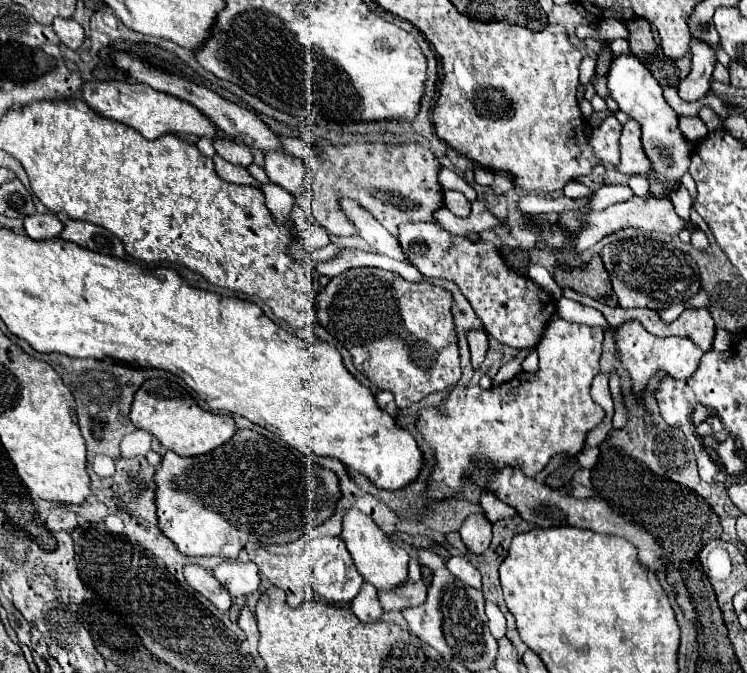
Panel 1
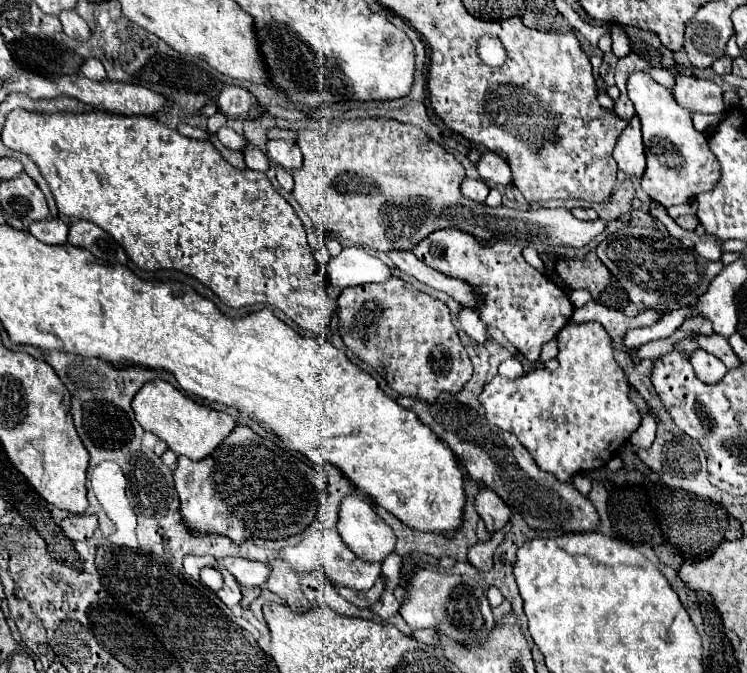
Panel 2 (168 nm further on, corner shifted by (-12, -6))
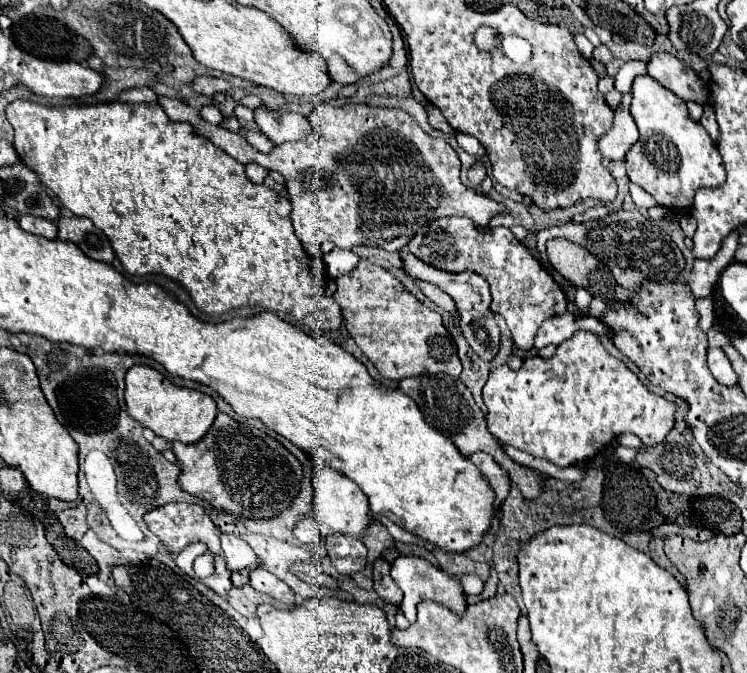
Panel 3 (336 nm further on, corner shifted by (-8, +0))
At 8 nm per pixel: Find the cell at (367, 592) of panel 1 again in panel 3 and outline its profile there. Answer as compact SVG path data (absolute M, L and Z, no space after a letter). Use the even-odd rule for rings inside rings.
M382 557L376 559L372 575L374 575L374 591L378 593L378 597L384 603L398 605L400 599L402 599L402 591L396 587L396 583L390 577L390 563L386 559L382 559Z

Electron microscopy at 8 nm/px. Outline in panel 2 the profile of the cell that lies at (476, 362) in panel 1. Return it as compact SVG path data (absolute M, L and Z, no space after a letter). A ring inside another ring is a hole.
M460 309L458 311L458 317L460 317L460 325L464 329L464 333L468 333L474 341L478 343L486 343L486 325L484 321L480 319L480 315L474 311L474 309Z

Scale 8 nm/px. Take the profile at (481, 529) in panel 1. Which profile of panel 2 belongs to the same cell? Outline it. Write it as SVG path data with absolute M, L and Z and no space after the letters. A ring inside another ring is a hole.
M478 485L474 507L490 533L500 531L510 519L510 509L504 505L504 501L492 493L492 489L484 489L484 485Z

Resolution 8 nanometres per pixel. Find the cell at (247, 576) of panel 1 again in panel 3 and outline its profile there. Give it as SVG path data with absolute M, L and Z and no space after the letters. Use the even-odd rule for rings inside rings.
M226 533L220 535L220 541L222 541L222 551L224 551L230 571L244 571L256 565L258 555L248 543L238 539L236 535L226 535Z

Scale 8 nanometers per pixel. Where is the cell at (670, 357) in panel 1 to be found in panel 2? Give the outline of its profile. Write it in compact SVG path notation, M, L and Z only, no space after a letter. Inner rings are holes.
M704 349L694 351L690 355L690 359L692 359L692 367L694 367L698 379L702 379L704 383L716 383L716 381L724 379L724 373L728 373L728 369L722 365L722 361Z

